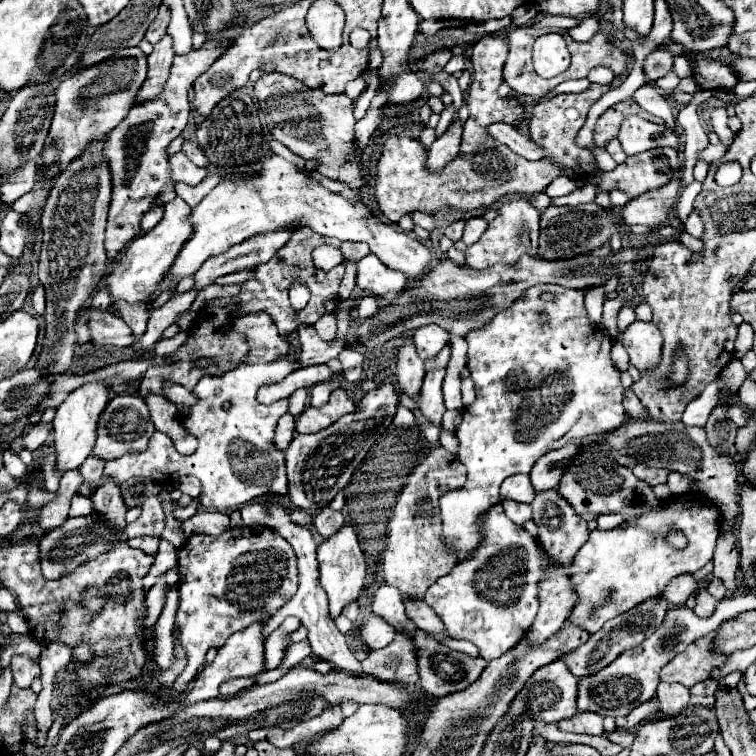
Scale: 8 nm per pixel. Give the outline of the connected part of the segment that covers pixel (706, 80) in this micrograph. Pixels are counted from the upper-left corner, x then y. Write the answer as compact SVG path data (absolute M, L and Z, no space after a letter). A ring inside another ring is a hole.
M703 54L695 56L693 70L697 84L707 90L731 90L737 84L737 76L731 66L715 60L705 60Z

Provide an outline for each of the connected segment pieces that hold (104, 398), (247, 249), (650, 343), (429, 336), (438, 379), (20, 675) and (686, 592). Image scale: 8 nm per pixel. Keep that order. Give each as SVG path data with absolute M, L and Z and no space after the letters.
M89 382L69 394L69 398L57 408L57 416L53 420L53 448L57 452L55 468L59 472L79 468L95 446L95 430L99 422L99 414L105 410L109 402L109 386L105 382Z
M285 228L267 232L267 234L255 234L243 240L241 244L231 246L231 250L211 256L195 272L195 290L203 290L223 274L247 270L257 264L269 262L275 256L275 252L289 242L289 238L291 238L291 230L285 230Z
M633 322L623 334L623 346L631 356L631 364L645 374L659 366L663 336L653 322Z
M435 324L421 326L413 334L413 342L417 344L417 354L423 360L435 358L441 352L441 348L445 348L449 344L449 338L451 338L451 334L447 334L441 326L435 326Z
M435 368L429 370L421 388L419 398L415 400L421 414L431 420L435 426L441 426L441 416L445 412L445 404L443 404L443 392L441 392L441 384L445 378L445 368Z
M13 656L11 668L13 668L15 686L19 686L19 688L29 688L33 684L33 680L41 676L39 658L33 660L33 658L27 658L27 656Z
M683 574L669 582L663 592L663 597L673 606L683 606L696 588L697 581L694 577L689 574Z

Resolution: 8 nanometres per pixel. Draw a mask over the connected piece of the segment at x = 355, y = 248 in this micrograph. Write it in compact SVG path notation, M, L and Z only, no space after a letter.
M335 242L335 244L341 248L341 252L345 254L345 258L347 258L349 262L357 262L357 260L361 260L363 256L369 254L367 244L353 244L353 242Z

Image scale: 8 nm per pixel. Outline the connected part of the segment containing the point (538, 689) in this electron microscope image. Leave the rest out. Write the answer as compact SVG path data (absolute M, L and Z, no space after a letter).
M563 660L551 662L537 670L525 684L525 688L517 694L517 698L511 704L511 710L507 712L507 718L519 716L519 714L529 714L537 722L545 724L557 724L561 718L571 718L577 712L575 706L575 694L577 694L577 684L579 680L567 670L567 664Z

